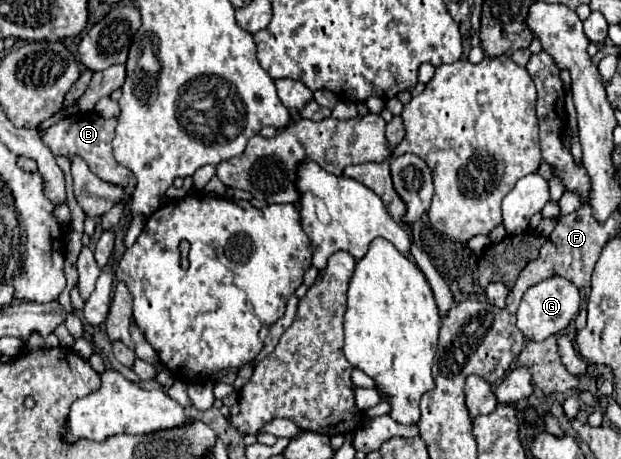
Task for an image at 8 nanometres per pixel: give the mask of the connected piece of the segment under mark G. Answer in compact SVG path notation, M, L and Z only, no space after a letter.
M554 276L554 278L542 280L540 284L532 286L524 294L524 298L520 302L520 308L518 308L518 330L528 340L542 342L552 334L560 334L574 320L574 316L578 312L580 312L580 292L578 292L578 288L570 280Z

